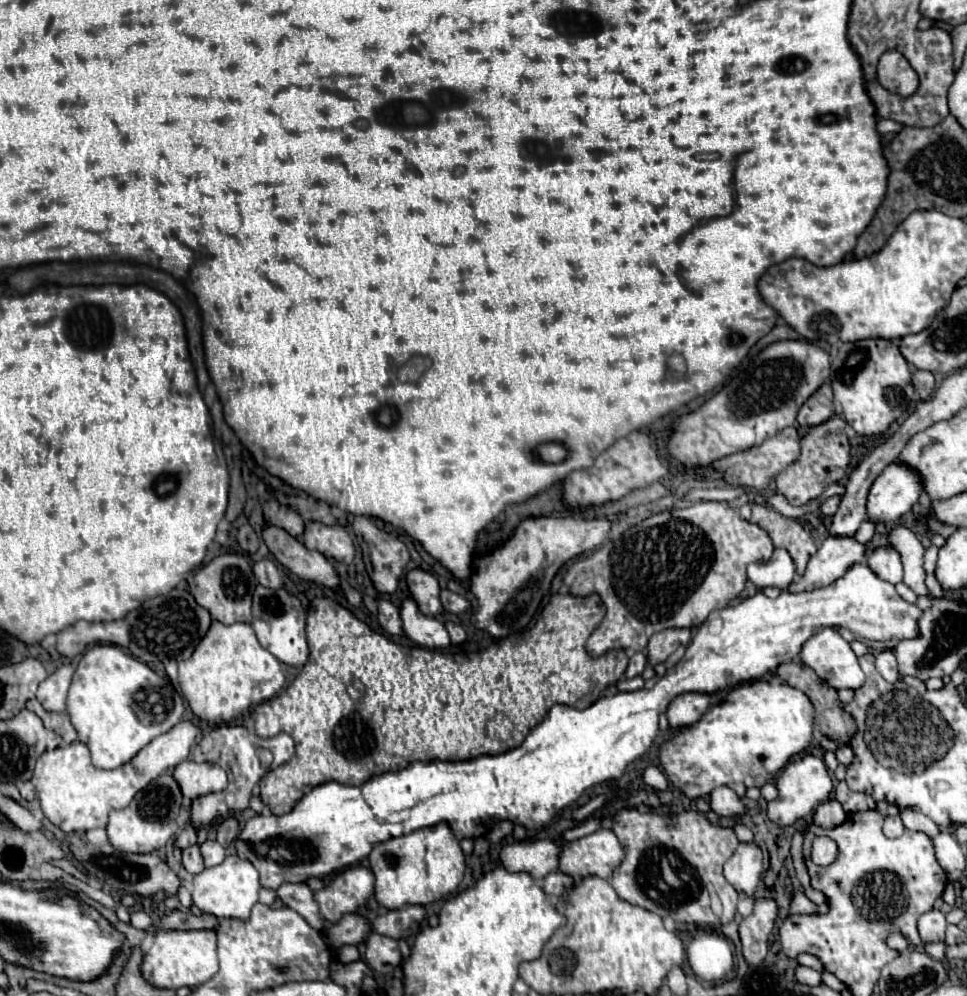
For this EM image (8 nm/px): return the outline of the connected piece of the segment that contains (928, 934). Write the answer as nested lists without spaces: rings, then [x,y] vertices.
[[[929,910],[919,916],[917,928],[923,942],[941,942],[945,940],[945,916],[939,910]]]

